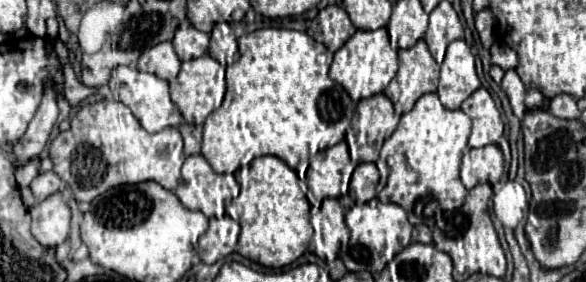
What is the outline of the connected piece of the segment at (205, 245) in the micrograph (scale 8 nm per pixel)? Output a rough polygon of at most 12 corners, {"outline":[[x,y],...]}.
{"outline":[[210,217],[200,237],[200,259],[208,265],[234,251],[240,224]]}

